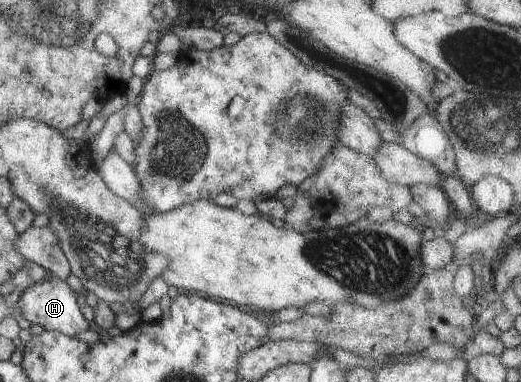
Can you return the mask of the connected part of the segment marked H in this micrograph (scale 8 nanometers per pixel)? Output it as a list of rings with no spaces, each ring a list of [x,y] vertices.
[[[56,277],[31,283],[26,287],[19,295],[17,309],[19,317],[26,319],[30,324],[36,323],[44,330],[54,330],[70,337],[92,326],[84,320],[80,307],[76,304],[75,293],[71,291],[67,282]]]

